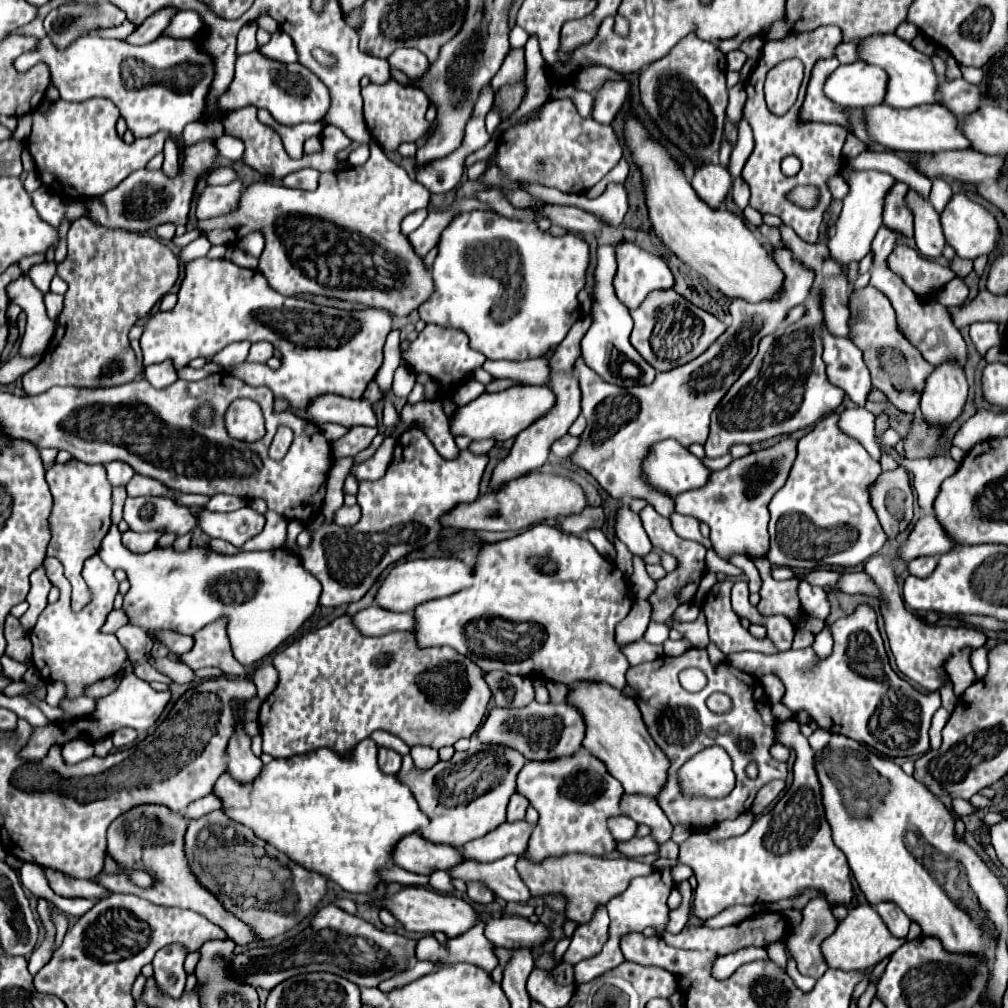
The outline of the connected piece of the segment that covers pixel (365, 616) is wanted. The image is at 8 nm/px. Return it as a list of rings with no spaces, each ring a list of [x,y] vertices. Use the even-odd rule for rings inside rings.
[[[369,606],[353,616],[357,628],[365,636],[383,636],[397,630],[415,630],[417,618],[413,612],[391,612],[381,606]]]

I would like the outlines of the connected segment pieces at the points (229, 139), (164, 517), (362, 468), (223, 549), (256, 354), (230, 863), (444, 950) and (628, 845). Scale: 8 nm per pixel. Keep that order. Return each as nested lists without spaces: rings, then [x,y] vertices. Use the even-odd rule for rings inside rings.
[[[223,134],[221,138],[219,138],[219,142],[217,142],[217,150],[219,150],[219,154],[221,156],[225,156],[227,160],[239,160],[241,156],[243,156],[243,142],[239,140],[239,138],[235,138],[235,136],[227,136],[227,134]]]
[[[141,496],[127,498],[123,520],[135,532],[161,532],[185,536],[195,530],[195,518],[185,506],[177,506],[169,498]]]
[[[393,436],[385,438],[383,444],[377,448],[377,452],[369,460],[355,464],[349,470],[349,474],[353,474],[359,482],[361,480],[371,480],[371,482],[381,480],[385,476],[389,464],[391,464],[391,460],[393,460],[393,448],[395,448],[395,438]]]
[[[215,538],[209,540],[209,548],[215,550],[217,554],[231,554],[231,556],[239,552],[233,544],[229,544],[229,542],[225,542],[225,540],[215,540]]]
[[[253,344],[249,352],[249,362],[267,362],[273,356],[273,346],[271,344]]]
[[[221,810],[193,818],[185,840],[189,864],[203,886],[209,886],[237,918],[249,922],[261,940],[271,940],[295,928],[311,916],[313,908],[327,894],[325,876],[293,862],[285,852],[257,838],[251,828],[231,820]]]
[[[479,920],[477,926],[473,926],[473,930],[467,930],[459,938],[447,938],[447,942],[443,942],[443,944],[437,942],[431,934],[423,936],[417,942],[415,956],[417,956],[417,960],[427,960],[427,962],[433,962],[437,966],[451,966],[457,962],[473,962],[485,970],[493,970],[499,964],[499,960],[495,956],[495,944],[491,940],[487,940],[487,936],[485,936],[485,924],[487,924],[485,920]]]
[[[647,836],[647,838],[633,838],[629,842],[617,842],[617,850],[629,858],[635,858],[635,856],[643,856],[643,854],[657,854],[659,844],[657,844],[657,840]]]

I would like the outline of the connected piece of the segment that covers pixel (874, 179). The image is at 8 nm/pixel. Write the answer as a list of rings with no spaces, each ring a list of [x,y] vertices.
[[[871,172],[871,174],[853,174],[849,178],[849,196],[843,200],[841,216],[835,224],[835,234],[829,238],[829,252],[831,260],[841,266],[843,272],[849,270],[851,262],[859,262],[865,254],[871,252],[871,242],[877,234],[877,230],[883,226],[883,208],[885,208],[885,196],[893,188],[895,178],[891,174],[883,172]]]

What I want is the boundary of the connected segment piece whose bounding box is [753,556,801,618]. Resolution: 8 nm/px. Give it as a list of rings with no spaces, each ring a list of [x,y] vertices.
[[[755,556],[753,564],[757,566],[763,585],[760,594],[760,602],[757,608],[761,608],[761,614],[769,616],[769,614],[785,614],[787,618],[793,618],[801,612],[801,604],[799,598],[795,596],[797,592],[797,580],[785,580],[785,582],[777,582],[771,578],[771,568],[769,568],[769,560],[765,556]]]

